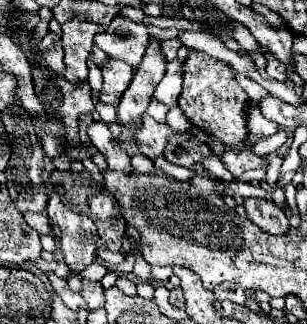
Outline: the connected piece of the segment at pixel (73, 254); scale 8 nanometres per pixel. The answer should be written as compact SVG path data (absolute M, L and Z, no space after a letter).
M54 192L46 206L48 218L60 228L60 250L64 262L72 274L80 274L86 266L94 262L94 252L98 246L98 232L94 222L88 216L70 212L60 202L60 196Z

